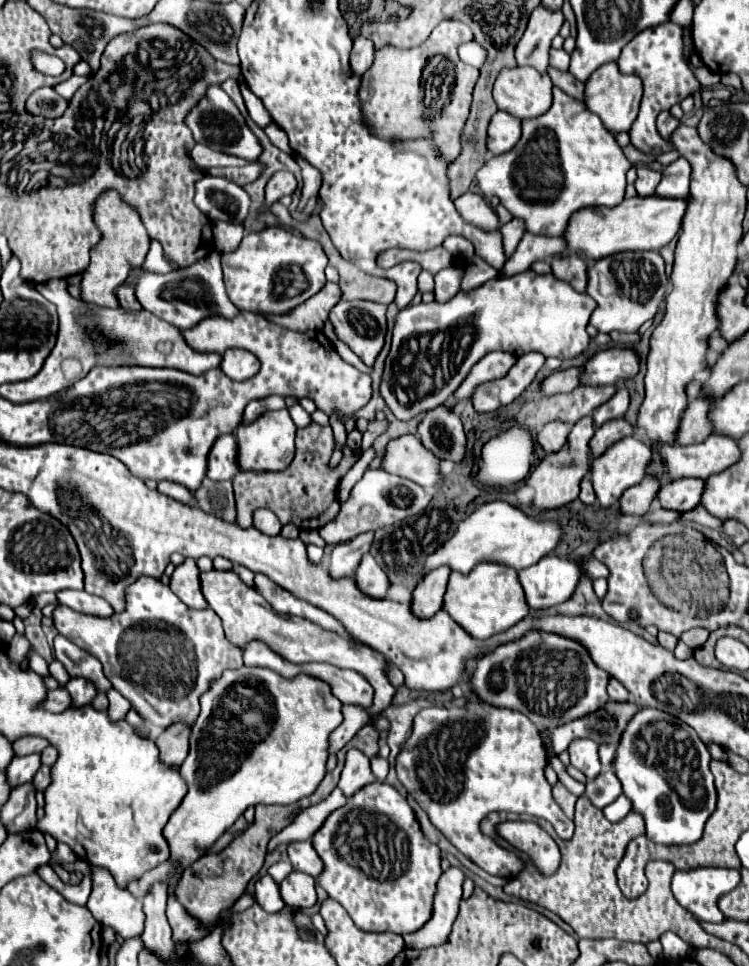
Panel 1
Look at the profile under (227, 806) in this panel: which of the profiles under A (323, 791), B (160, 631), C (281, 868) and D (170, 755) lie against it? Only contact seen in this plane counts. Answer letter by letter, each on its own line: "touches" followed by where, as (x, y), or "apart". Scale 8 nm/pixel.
A: touches (296, 800)
B: touches (212, 680)
C: apart
D: touches (188, 748)

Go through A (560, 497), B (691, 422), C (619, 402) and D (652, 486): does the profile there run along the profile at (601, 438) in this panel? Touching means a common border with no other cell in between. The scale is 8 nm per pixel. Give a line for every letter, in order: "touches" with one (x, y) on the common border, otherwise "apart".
A: touches (589, 445)
B: apart
C: touches (609, 421)
D: apart

